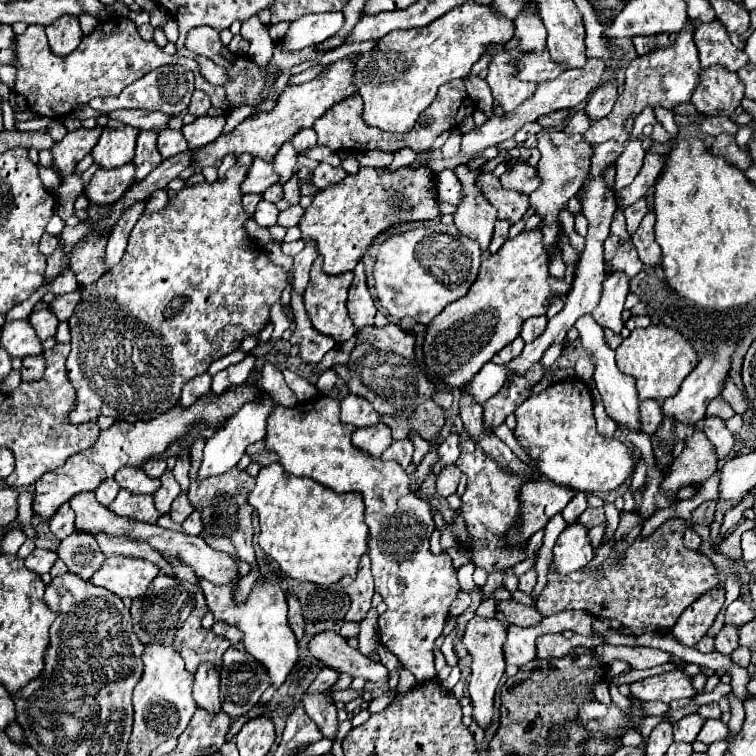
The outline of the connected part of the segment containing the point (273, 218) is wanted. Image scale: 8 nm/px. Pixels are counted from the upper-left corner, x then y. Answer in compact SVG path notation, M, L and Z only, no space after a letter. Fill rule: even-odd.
M261 201L261 203L257 205L257 211L255 211L253 219L255 219L261 227L271 227L271 225L277 223L277 215L279 215L279 211L277 211L277 207L275 207L273 203Z

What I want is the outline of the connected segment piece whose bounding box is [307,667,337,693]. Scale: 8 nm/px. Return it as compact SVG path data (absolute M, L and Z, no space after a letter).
M323 667L323 671L317 675L317 679L309 685L309 693L313 693L313 691L327 691L333 683L335 683L335 671L333 669L329 669L329 667Z

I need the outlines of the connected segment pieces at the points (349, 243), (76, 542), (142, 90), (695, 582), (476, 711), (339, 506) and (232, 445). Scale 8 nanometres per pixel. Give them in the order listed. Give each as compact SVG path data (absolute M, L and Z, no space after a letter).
M361 167L359 173L347 175L339 185L319 191L307 207L299 229L303 241L317 243L317 251L323 257L323 271L327 275L339 275L353 271L371 241L393 223L425 221L437 215L435 175L427 167L401 167L393 173L389 169Z
M73 531L67 539L63 539L57 555L65 561L69 573L79 575L83 581L89 581L91 575L105 563L105 555L99 551L95 537L81 531Z
M163 65L163 67L147 73L145 77L137 79L135 83L131 83L121 95L103 97L103 99L97 97L97 99L91 99L89 105L105 115L115 109L147 109L147 111L161 111L167 115L179 115L179 113L187 111L191 93L193 93L193 73L181 65Z
M671 519L663 523L651 537L637 537L635 543L627 549L625 561L615 563L615 551L611 551L611 557L599 567L603 571L601 579L595 577L599 569L593 569L591 573L575 571L567 577L559 577L549 571L549 581L537 597L537 611L543 617L549 617L565 609L583 609L595 617L621 621L627 629L633 631L633 635L669 631L679 615L691 603L695 603L699 595L705 595L719 585L719 573L711 559L699 551L683 547L683 531L685 521Z
M475 615L469 623L467 629L463 633L463 643L469 651L469 655L473 657L471 663L471 679L469 679L469 695L471 695L471 703L473 703L473 719L485 729L493 717L493 697L497 691L497 685L505 673L505 659L503 659L503 643L507 639L507 627L503 621L499 621L497 617L493 619L483 619L479 615Z
M281 463L267 465L257 475L257 485L249 495L249 503L259 515L259 547L279 563L281 571L297 581L311 581L317 585L337 583L343 575L355 577L361 555L367 551L367 523L365 505L359 493L335 493L333 489L309 479L285 473Z
M265 393L261 399L253 401L253 403L245 403L239 413L235 413L223 429L219 429L207 443L205 443L205 453L203 453L203 463L197 471L197 481L207 479L207 477L215 477L215 475L223 475L227 471L231 471L239 459L243 457L245 449L249 443L257 443L265 437L265 421L273 409L275 401L269 397L269 393Z

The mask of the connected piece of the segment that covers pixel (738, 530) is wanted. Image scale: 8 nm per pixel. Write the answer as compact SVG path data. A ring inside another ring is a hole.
M745 519L743 523L739 523L729 535L725 535L725 539L721 541L721 545L717 547L717 553L721 553L723 557L729 557L731 560L739 559L742 556L741 534L747 529L753 527L753 521Z

